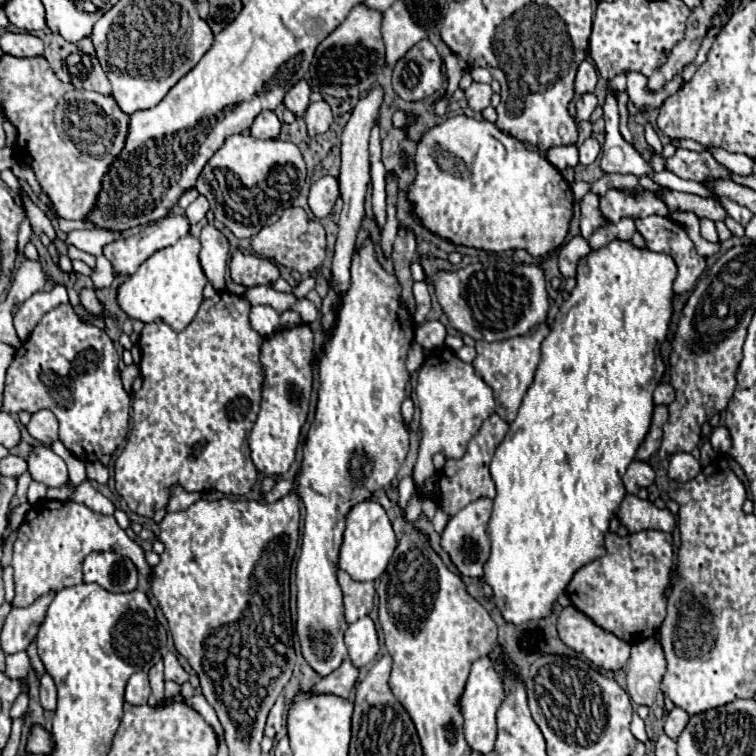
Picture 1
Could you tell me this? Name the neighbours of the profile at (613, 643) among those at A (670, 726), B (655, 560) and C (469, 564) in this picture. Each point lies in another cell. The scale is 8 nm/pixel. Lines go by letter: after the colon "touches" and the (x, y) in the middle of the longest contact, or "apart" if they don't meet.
A: apart
B: touches (600, 625)
C: apart

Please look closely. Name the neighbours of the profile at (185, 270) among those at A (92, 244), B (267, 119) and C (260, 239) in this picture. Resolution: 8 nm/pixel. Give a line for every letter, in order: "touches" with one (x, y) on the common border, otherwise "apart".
A: apart
B: apart
C: apart

